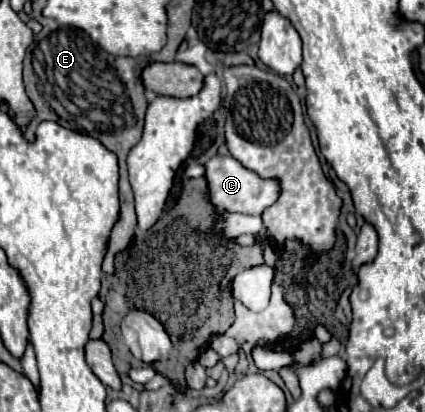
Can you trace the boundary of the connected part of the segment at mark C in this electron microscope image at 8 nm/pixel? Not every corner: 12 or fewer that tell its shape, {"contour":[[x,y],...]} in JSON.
{"contour":[[232,156],[206,162],[216,208],[262,214],[280,196],[262,178]]}

